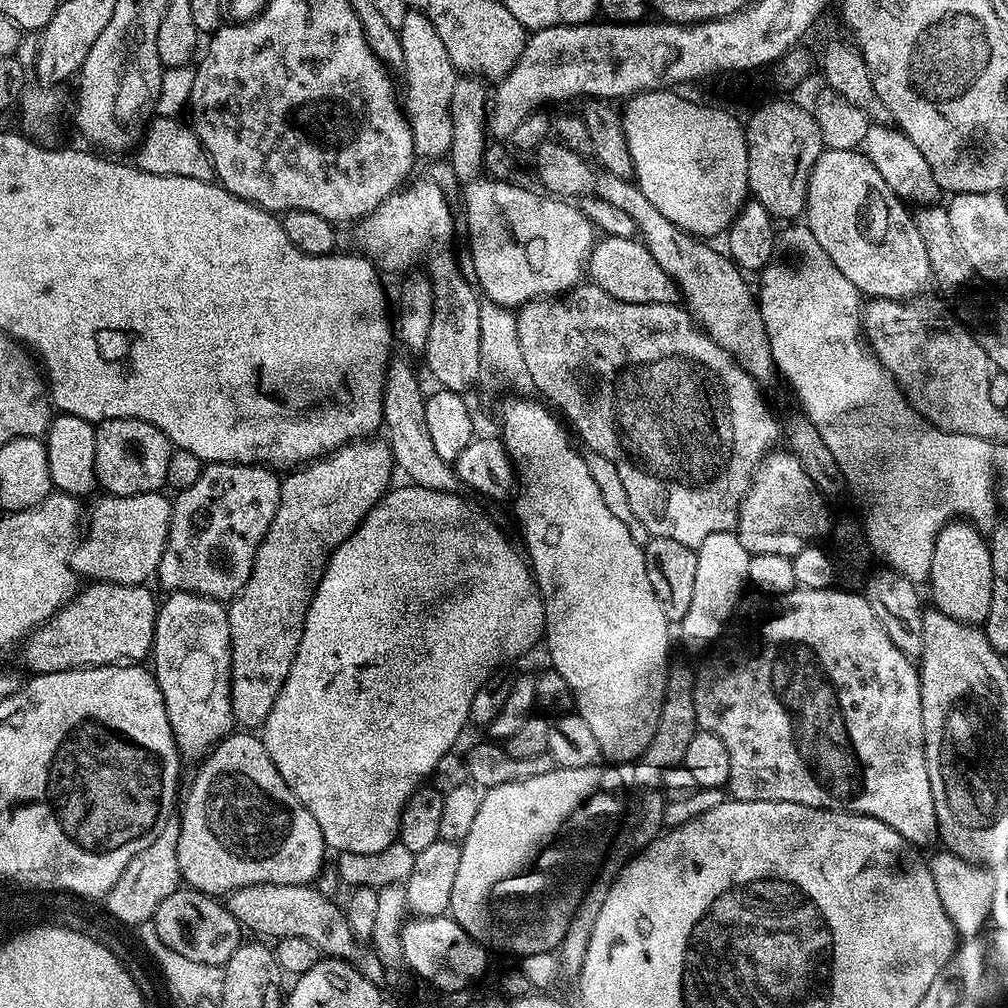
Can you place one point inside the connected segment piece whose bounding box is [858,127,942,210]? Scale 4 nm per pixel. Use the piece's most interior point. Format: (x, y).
(900, 168)

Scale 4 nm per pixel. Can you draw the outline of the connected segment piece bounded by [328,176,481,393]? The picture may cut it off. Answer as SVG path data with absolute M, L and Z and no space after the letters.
M416 176L413 178L409 184L404 184L401 188L392 188L396 186L385 187L382 191L379 191L372 199L372 204L368 205L366 208L361 207L360 213L357 216L352 216L349 220L340 220L344 218L334 218L331 219L328 223L328 244L334 248L341 248L346 250L350 254L358 254L358 258L366 258L366 262L370 262L374 266L378 266L378 270L382 270L382 274L386 274L389 280L393 282L400 282L405 279L403 278L407 272L416 272L417 276L421 283L428 285L431 294L432 294L432 305L434 306L434 332L432 334L432 344L431 344L431 371L436 371L442 379L448 380L446 382L446 387L455 392L467 393L471 391L473 382L475 379L475 374L477 374L479 367L479 351L481 349L481 326L479 325L479 311L478 311L478 302L475 301L474 290L468 278L464 275L463 271L460 269L458 263L458 256L454 254L456 248L455 242L458 242L458 216L454 211L453 201L450 199L450 196L444 193L444 184L445 181L439 180L436 176Z

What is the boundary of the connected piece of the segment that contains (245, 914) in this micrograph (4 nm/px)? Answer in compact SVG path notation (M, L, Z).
M263 884L262 886L246 886L238 891L229 893L226 898L227 906L233 913L240 916L245 923L248 923L255 935L262 934L265 938L272 939L279 935L301 935L308 937L312 941L317 952L326 954L341 955L348 962L354 962L354 966L358 966L358 970L362 970L366 974L366 978L370 978L370 982L374 982L377 990L390 990L392 986L400 984L404 988L414 988L418 992L426 992L432 990L434 982L430 982L430 978L426 978L413 966L412 960L408 953L402 951L398 955L396 962L382 962L378 958L378 947L371 939L360 939L354 934L346 920L345 911L332 902L331 897L324 895L315 887L295 888L292 884Z

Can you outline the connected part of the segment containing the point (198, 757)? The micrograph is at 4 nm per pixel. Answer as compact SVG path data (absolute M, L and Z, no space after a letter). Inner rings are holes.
M175 598L167 601L160 612L160 621L155 621L156 641L152 644L156 672L168 691L170 714L174 722L174 734L180 751L180 777L176 787L177 797L192 795L204 767L233 736L237 735L242 714L235 704L232 682L232 625L223 607L203 599Z

